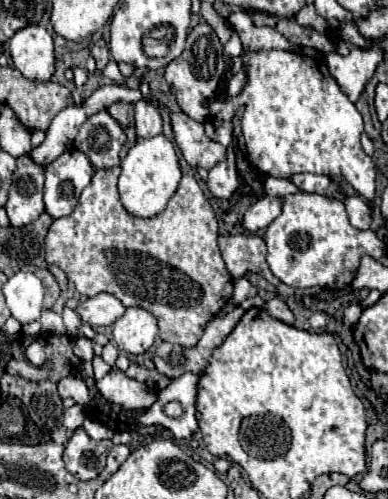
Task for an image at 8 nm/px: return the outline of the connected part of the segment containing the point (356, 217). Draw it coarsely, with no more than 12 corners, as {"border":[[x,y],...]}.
{"border":[[360,196],[344,200],[350,224],[368,230],[372,224],[370,208]]}

